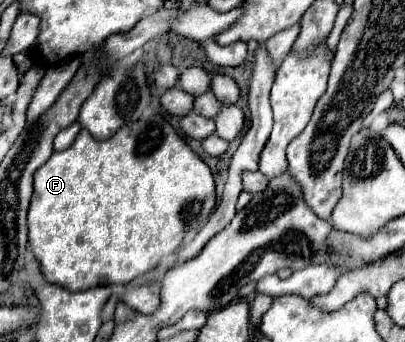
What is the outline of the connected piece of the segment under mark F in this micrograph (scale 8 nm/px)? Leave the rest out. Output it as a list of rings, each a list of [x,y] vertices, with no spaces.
[[[151,114],[149,118],[141,118],[133,124],[125,124],[119,128],[109,140],[91,140],[91,134],[87,130],[81,130],[73,142],[71,148],[63,152],[53,152],[53,156],[35,172],[35,190],[33,198],[29,204],[29,214],[27,214],[27,224],[29,224],[29,248],[35,260],[41,264],[41,272],[47,282],[57,284],[67,290],[89,290],[99,284],[127,284],[133,278],[153,270],[161,258],[171,256],[183,242],[187,228],[195,224],[195,220],[201,214],[201,208],[205,206],[205,212],[209,212],[215,206],[215,182],[211,176],[209,166],[183,142],[183,138],[175,132],[175,128],[161,116],[161,114]]]

